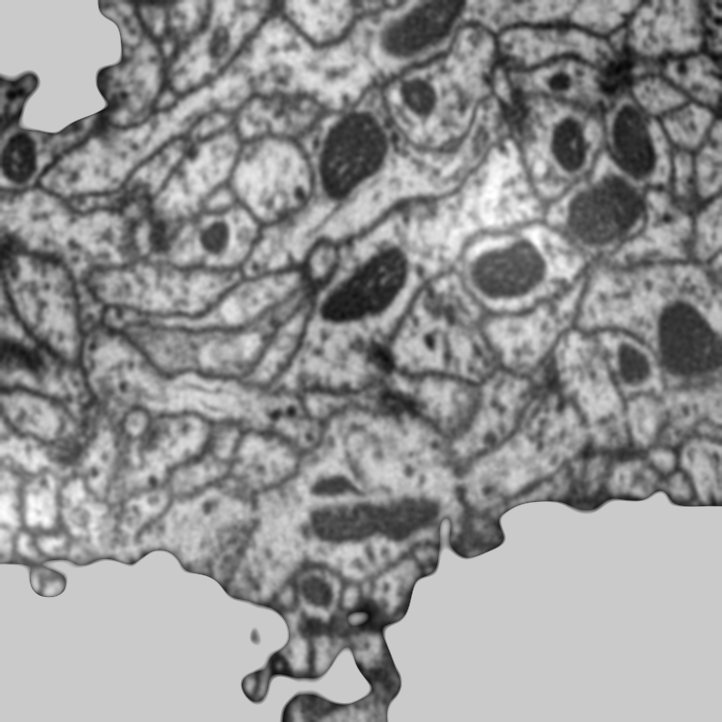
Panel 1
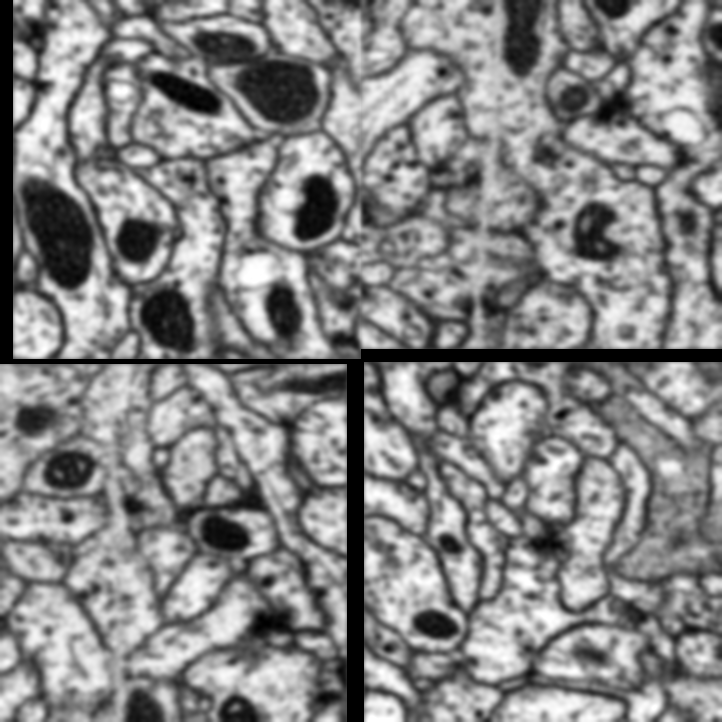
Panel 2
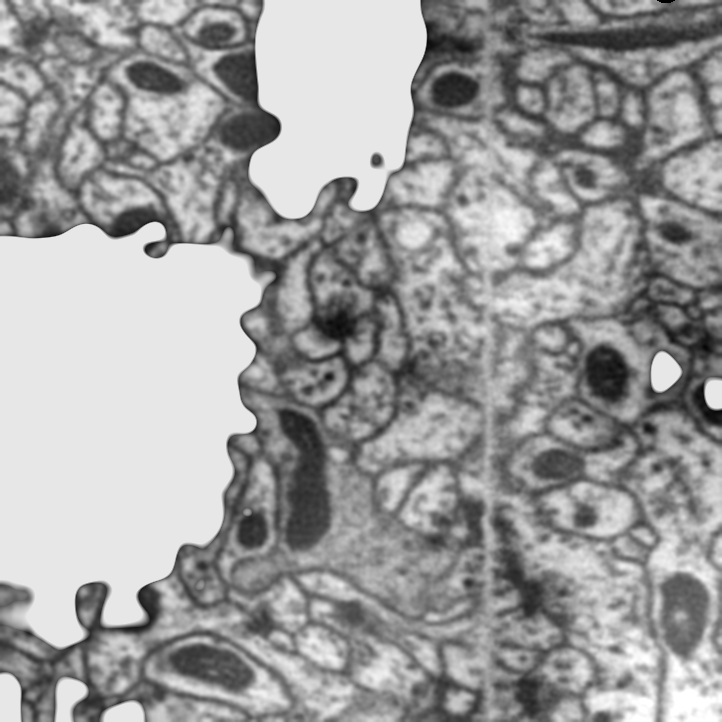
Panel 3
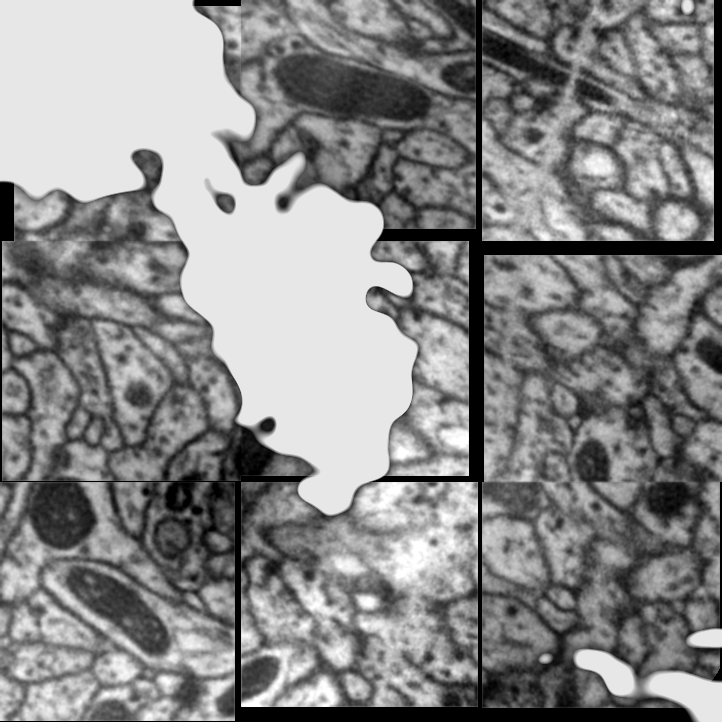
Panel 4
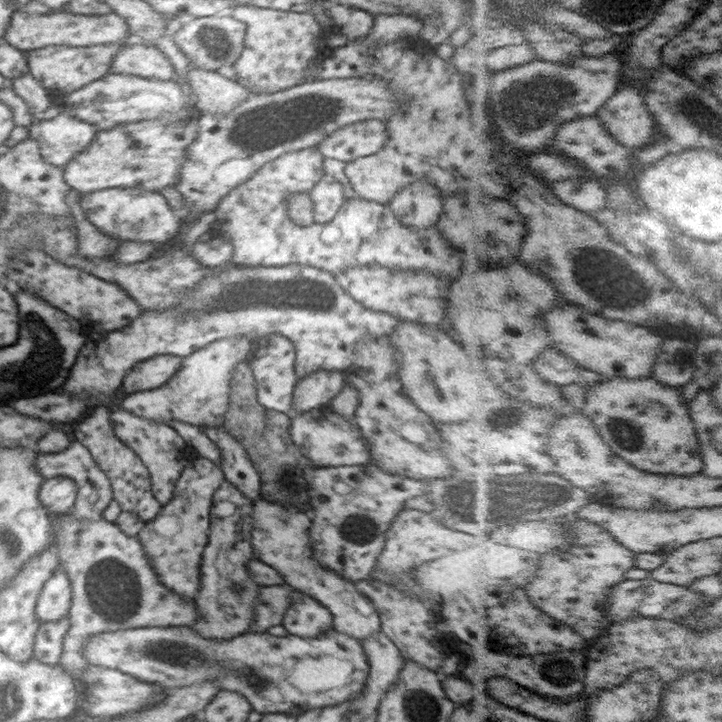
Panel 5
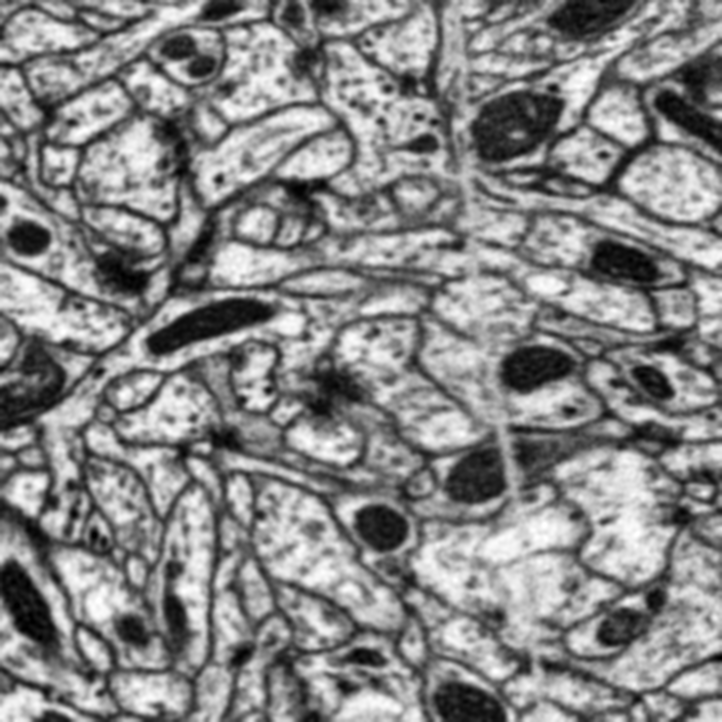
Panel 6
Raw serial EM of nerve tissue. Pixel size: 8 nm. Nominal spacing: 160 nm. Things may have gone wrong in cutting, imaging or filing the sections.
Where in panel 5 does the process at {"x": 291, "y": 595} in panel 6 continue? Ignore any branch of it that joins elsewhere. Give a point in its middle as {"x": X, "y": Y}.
{"x": 306, "y": 617}

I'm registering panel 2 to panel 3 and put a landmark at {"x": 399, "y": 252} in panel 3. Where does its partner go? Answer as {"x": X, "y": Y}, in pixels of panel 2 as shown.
{"x": 29, "y": 625}

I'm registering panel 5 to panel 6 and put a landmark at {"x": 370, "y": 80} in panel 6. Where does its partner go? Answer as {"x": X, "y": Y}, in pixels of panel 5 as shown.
{"x": 386, "y": 55}

